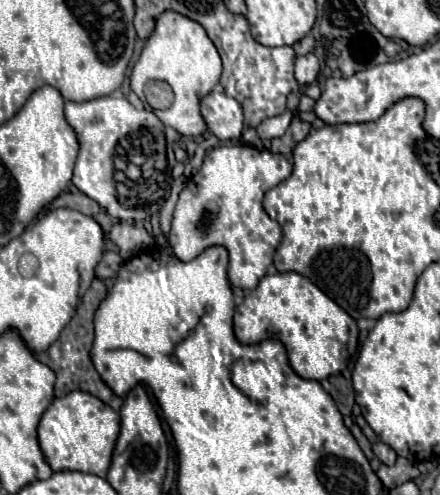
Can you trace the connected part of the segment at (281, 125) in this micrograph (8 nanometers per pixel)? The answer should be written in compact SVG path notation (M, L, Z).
M284 113L284 115L280 115L280 117L274 117L274 119L268 119L268 121L260 123L260 125L256 127L260 139L282 137L284 131L286 131L286 127L288 127L288 117L290 117L290 113Z

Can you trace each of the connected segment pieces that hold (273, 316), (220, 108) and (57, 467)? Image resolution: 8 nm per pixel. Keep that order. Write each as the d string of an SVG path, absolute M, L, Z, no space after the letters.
M292 271L260 279L258 287L246 295L234 313L234 335L242 345L256 345L264 339L282 341L292 369L300 377L314 381L342 373L358 349L356 321L310 279Z
M212 91L208 97L200 103L202 115L208 123L208 129L222 141L234 141L240 137L244 127L244 115L242 107L236 99Z
M72 391L62 399L54 399L40 419L38 441L46 461L54 471L82 471L106 477L112 451L120 433L120 415L98 397Z

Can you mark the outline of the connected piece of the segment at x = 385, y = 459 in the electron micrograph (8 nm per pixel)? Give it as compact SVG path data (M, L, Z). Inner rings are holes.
M378 441L378 443L374 443L372 445L372 451L374 451L374 455L384 463L384 465L394 465L396 463L396 451L392 449L392 447L388 447L386 443L382 443L382 441Z

